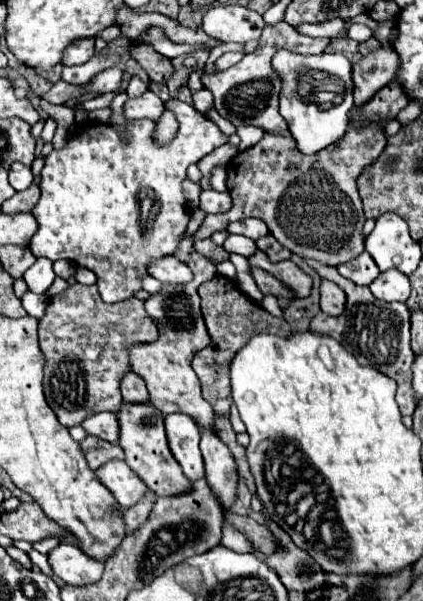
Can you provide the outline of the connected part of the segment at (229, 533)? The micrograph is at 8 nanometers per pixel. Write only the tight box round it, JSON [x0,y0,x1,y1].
[220,525,266,559]

